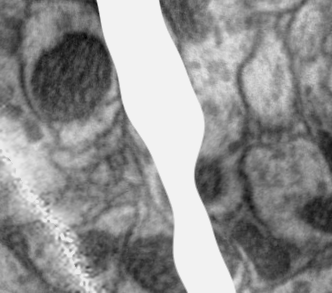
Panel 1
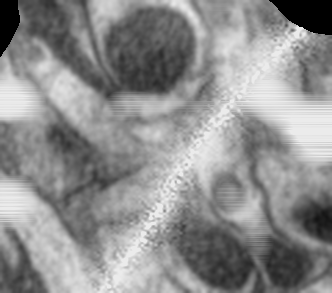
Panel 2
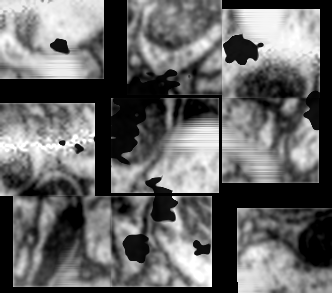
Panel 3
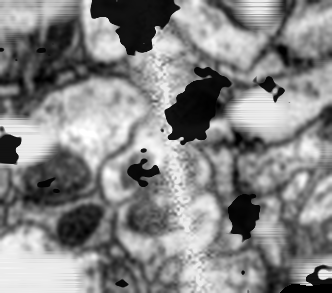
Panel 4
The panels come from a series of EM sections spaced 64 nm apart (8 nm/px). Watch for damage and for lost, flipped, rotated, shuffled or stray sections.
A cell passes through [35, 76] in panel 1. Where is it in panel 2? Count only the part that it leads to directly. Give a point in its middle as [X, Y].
[148, 36]

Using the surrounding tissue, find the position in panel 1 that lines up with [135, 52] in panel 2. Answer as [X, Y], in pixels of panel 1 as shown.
[58, 78]

